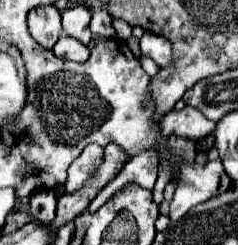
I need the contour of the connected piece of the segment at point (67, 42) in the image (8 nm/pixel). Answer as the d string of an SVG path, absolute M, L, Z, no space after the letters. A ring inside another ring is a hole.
M60 37L58 43L54 45L52 53L56 53L56 57L68 59L68 61L76 61L76 63L84 63L90 57L88 47L82 45L80 41L72 39L72 37Z

